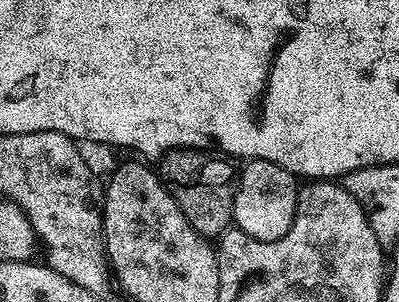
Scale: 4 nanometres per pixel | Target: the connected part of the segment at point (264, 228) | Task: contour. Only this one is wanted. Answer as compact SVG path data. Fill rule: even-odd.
M250 159L243 165L236 177L233 224L243 229L251 241L275 241L288 235L296 215L299 178L276 163Z

